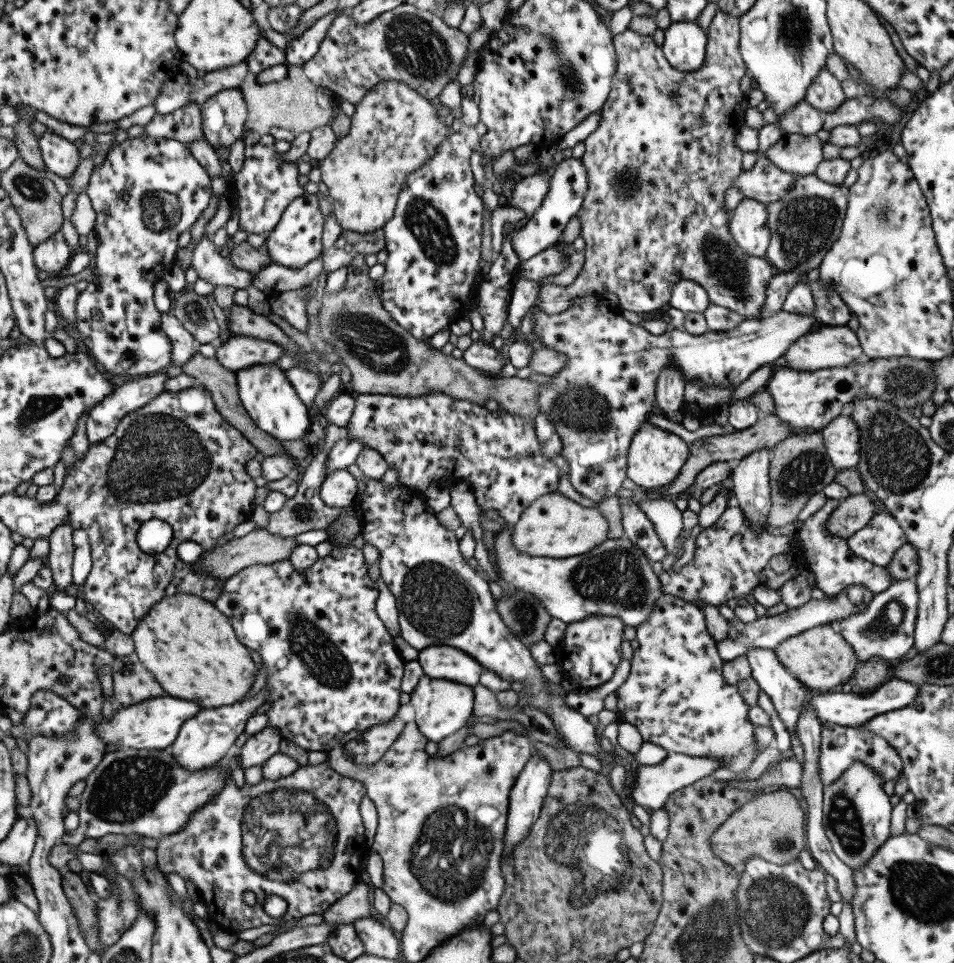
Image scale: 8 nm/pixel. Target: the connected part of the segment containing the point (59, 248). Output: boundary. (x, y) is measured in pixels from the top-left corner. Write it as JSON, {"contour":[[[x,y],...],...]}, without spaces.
{"contour":[[[61,230],[50,235],[48,240],[38,244],[33,249],[33,256],[38,270],[45,270],[50,273],[50,276],[58,276],[72,260],[70,248]]]}

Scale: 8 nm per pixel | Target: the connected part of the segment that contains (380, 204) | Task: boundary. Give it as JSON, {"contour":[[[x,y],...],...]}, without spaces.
{"contour":[[[388,79],[380,81],[368,92],[356,107],[351,118],[351,128],[347,135],[337,139],[330,154],[318,167],[322,181],[328,187],[328,198],[333,205],[333,213],[343,230],[370,233],[382,229],[392,218],[396,202],[406,182],[406,176],[420,166],[424,166],[438,150],[438,146],[452,134],[449,121],[440,120],[440,114],[430,99],[420,95],[404,81]]]}

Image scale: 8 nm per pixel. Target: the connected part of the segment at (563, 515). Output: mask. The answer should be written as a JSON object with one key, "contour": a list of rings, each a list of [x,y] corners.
{"contour":[[[552,492],[540,496],[520,516],[511,540],[520,554],[546,558],[568,558],[584,554],[609,539],[609,525],[603,514],[594,508],[584,508],[562,494]]]}

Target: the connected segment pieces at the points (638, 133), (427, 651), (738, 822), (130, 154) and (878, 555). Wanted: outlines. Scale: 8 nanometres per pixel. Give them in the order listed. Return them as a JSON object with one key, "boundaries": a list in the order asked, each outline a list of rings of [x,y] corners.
{"boundaries":[[[[718,11],[712,24],[708,26],[708,45],[706,59],[704,65],[696,71],[681,71],[672,67],[667,62],[661,48],[659,48],[652,37],[639,36],[636,32],[627,29],[624,32],[613,36],[613,44],[617,55],[616,72],[612,77],[612,86],[608,98],[604,103],[600,114],[600,123],[598,128],[584,139],[585,152],[580,160],[586,168],[588,174],[588,190],[586,191],[584,202],[576,214],[576,217],[581,222],[581,236],[585,240],[586,261],[580,274],[575,281],[568,286],[556,286],[555,284],[542,284],[539,294],[540,304],[538,307],[548,314],[556,314],[564,311],[570,306],[570,299],[580,297],[580,295],[588,294],[603,294],[603,292],[614,292],[618,296],[618,306],[623,310],[632,310],[638,314],[656,310],[669,302],[671,298],[672,288],[681,280],[692,280],[700,286],[703,286],[708,293],[708,298],[712,305],[718,305],[738,313],[739,315],[758,316],[761,318],[760,311],[762,305],[766,301],[766,287],[769,285],[769,280],[772,276],[772,265],[765,258],[752,257],[743,254],[742,248],[734,242],[728,221],[732,211],[729,211],[725,206],[724,196],[726,190],[734,186],[736,177],[742,173],[742,150],[736,145],[736,134],[743,126],[744,111],[750,106],[746,100],[746,94],[740,89],[740,80],[746,72],[746,65],[742,59],[739,48],[740,43],[740,26],[738,16]]],[[[428,646],[419,651],[418,661],[430,678],[444,678],[466,686],[476,686],[484,669],[472,656],[454,646]]],[[[787,788],[769,789],[763,791],[754,799],[750,799],[744,806],[738,808],[736,812],[732,813],[724,823],[710,835],[710,848],[714,852],[716,858],[720,858],[724,864],[732,866],[734,870],[739,873],[744,870],[744,863],[754,855],[766,859],[766,861],[782,865],[790,863],[794,859],[798,859],[800,851],[804,849],[807,844],[806,840],[806,809],[804,808],[802,799],[795,791]]],[[[143,134],[133,138],[128,137],[117,146],[112,147],[106,154],[102,164],[98,167],[94,166],[86,191],[92,202],[92,208],[96,212],[95,233],[98,239],[98,247],[95,254],[94,278],[88,283],[86,289],[78,294],[76,300],[76,324],[73,326],[78,329],[82,342],[90,348],[90,354],[92,354],[90,356],[94,356],[94,360],[104,368],[104,373],[112,379],[116,380],[116,376],[120,376],[120,381],[125,381],[132,380],[130,376],[154,375],[154,372],[158,372],[158,370],[163,372],[171,363],[172,341],[160,327],[160,311],[156,308],[154,302],[155,284],[161,277],[166,277],[172,271],[176,261],[176,252],[179,249],[178,238],[180,238],[180,234],[184,230],[191,230],[196,224],[196,220],[202,216],[202,212],[208,208],[210,197],[212,196],[210,176],[194,158],[192,151],[188,149],[188,144],[185,145],[183,142],[178,142],[171,138],[150,138],[150,136]]],[[[876,508],[877,512],[862,530],[846,539],[850,550],[876,566],[886,567],[898,548],[907,539],[904,530],[885,508]]]]}

